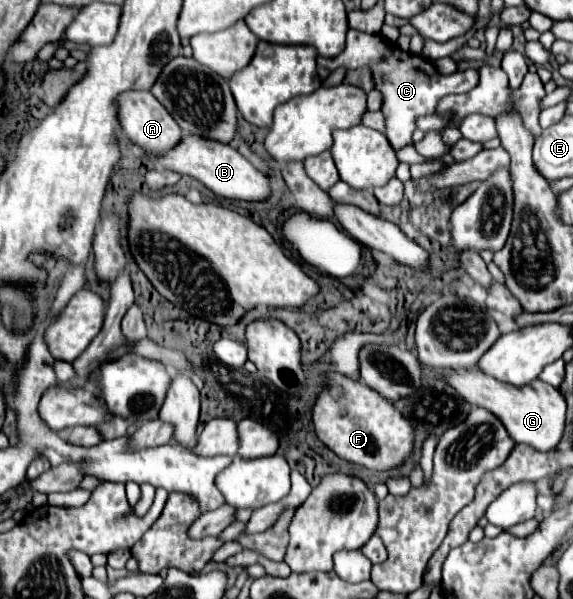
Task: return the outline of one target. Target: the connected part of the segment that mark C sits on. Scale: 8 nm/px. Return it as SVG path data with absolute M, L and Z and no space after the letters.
M348 30L346 48L334 58L318 56L318 66L328 68L330 72L334 68L370 68L374 88L382 94L382 114L386 118L384 134L394 150L400 150L414 142L412 134L416 130L416 118L436 114L436 106L444 96L466 94L478 84L478 70L474 68L446 76L440 74L430 60L400 50L396 44L386 42L380 34L366 34L360 30Z

